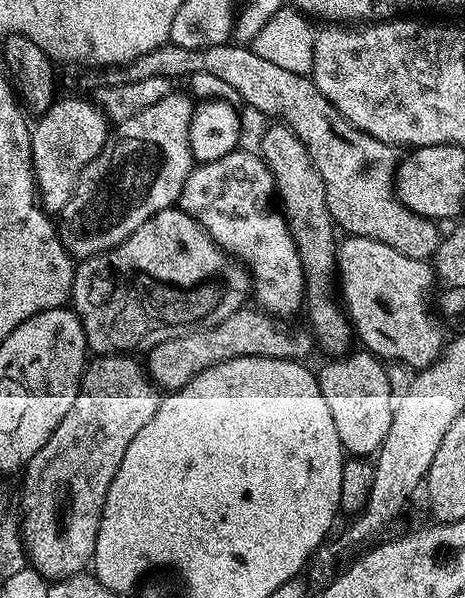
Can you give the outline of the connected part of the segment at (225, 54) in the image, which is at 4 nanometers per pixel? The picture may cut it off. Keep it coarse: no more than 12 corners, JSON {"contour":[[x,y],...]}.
{"contour":[[166,45],[108,85],[207,73],[303,141],[346,236],[432,260],[434,220],[397,199],[398,152],[308,74],[252,46]]}

